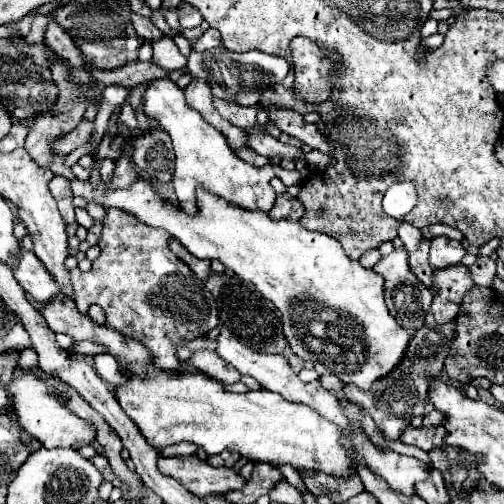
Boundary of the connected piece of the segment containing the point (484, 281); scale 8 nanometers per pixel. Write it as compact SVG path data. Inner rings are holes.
M478 256L476 264L468 268L470 274L472 274L472 280L476 284L482 284L482 286L492 286L492 280L496 276L496 262L490 258L490 256Z

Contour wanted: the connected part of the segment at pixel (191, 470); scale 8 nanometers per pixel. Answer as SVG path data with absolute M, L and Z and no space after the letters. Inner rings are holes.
M176 456L160 458L160 472L180 480L184 488L196 496L206 496L212 492L232 492L240 490L246 484L246 478L234 472L232 468L214 468L206 460L194 456Z

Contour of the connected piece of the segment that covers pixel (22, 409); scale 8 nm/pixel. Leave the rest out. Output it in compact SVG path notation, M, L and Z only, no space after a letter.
M26 372L26 374L16 376L4 388L12 394L14 412L18 414L20 424L24 426L24 430L32 438L40 440L44 448L74 448L74 450L80 450L82 446L86 446L86 444L90 444L94 440L92 424L78 418L70 410L64 410L58 398L52 396L46 390L42 378L38 378L34 372Z

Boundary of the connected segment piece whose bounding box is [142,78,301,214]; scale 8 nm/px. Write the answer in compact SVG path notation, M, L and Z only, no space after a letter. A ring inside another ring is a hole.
M170 78L154 80L150 84L150 90L142 98L144 98L144 114L156 118L160 128L166 130L172 138L176 154L172 184L180 208L184 208L184 212L196 212L196 188L202 186L208 188L208 192L212 192L214 196L220 196L230 204L236 204L238 208L252 208L268 214L276 198L270 186L270 178L278 177L288 187L301 182L301 175L296 169L289 171L274 164L266 168L254 168L248 166L244 160L240 160L226 144L224 134L214 126L206 124L202 116L186 104L182 88Z

